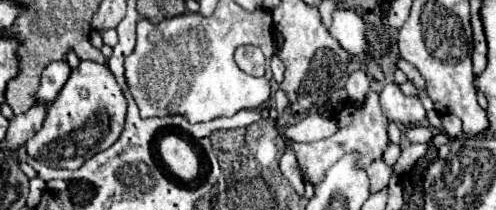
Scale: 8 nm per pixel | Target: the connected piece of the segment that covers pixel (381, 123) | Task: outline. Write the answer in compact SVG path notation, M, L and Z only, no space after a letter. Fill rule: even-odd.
M368 91L364 101L362 103L356 103L356 105L350 105L350 103L342 103L334 117L336 121L336 133L326 137L326 139L320 139L320 141L312 141L312 143L296 143L292 139L286 141L286 147L290 147L296 155L296 161L298 161L298 169L300 169L300 175L304 181L310 181L312 185L318 185L326 171L330 169L330 165L334 165L342 155L350 153L350 151L356 151L358 153L358 167L360 169L366 169L372 161L380 159L382 153L386 151L390 139L388 139L388 123L390 119L384 117L382 109L380 109L380 101L378 101L378 93L374 91Z

